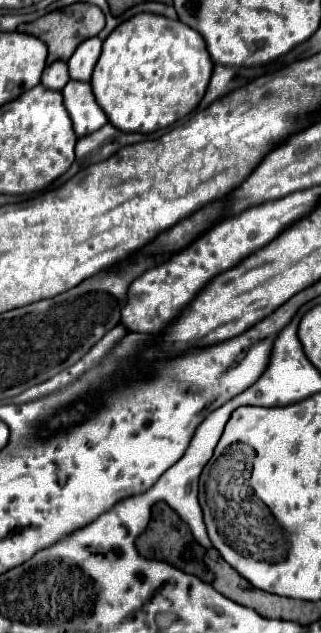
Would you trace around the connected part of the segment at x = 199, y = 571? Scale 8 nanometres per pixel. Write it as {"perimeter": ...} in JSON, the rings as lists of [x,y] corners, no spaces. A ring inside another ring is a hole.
{"perimeter":[[[160,502],[160,508],[152,510],[152,520],[146,528],[146,532],[142,536],[138,536],[136,540],[136,546],[138,546],[138,552],[144,554],[146,558],[156,558],[156,560],[164,560],[176,568],[180,568],[182,572],[188,572],[188,574],[194,574],[198,576],[200,580],[212,584],[214,582],[214,574],[206,568],[204,564],[204,554],[206,554],[206,548],[202,548],[190,534],[188,526],[172,512],[168,510],[166,503]],[[164,506],[164,510],[162,510]]]}

